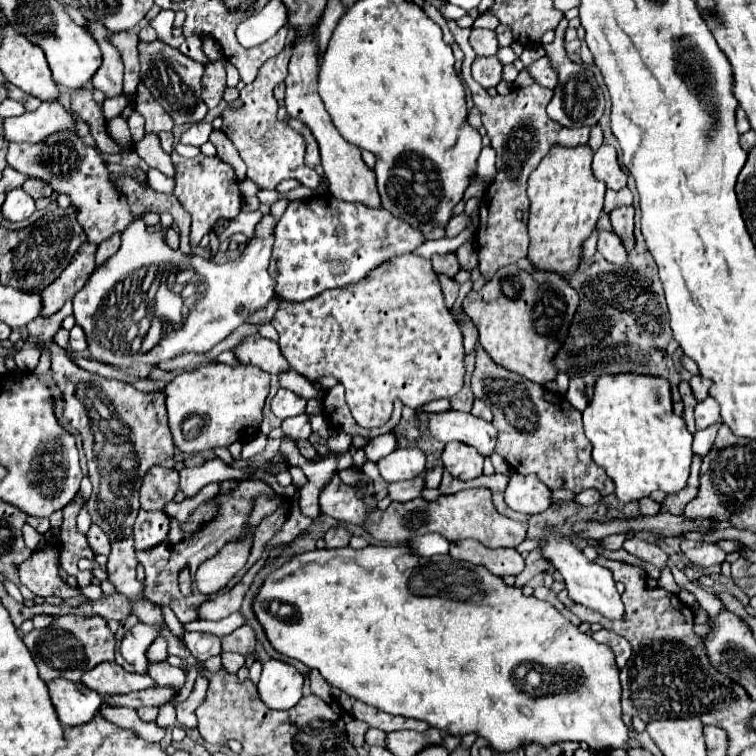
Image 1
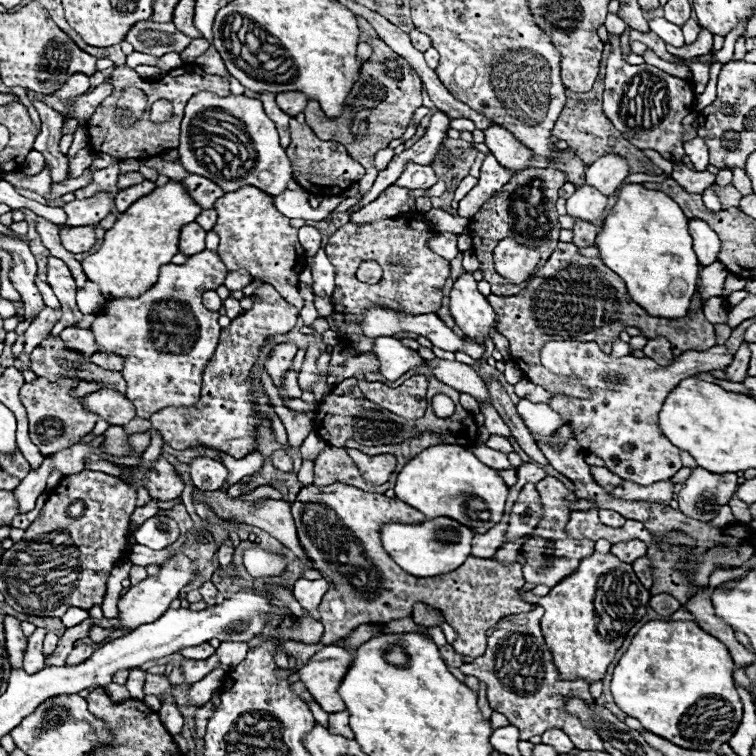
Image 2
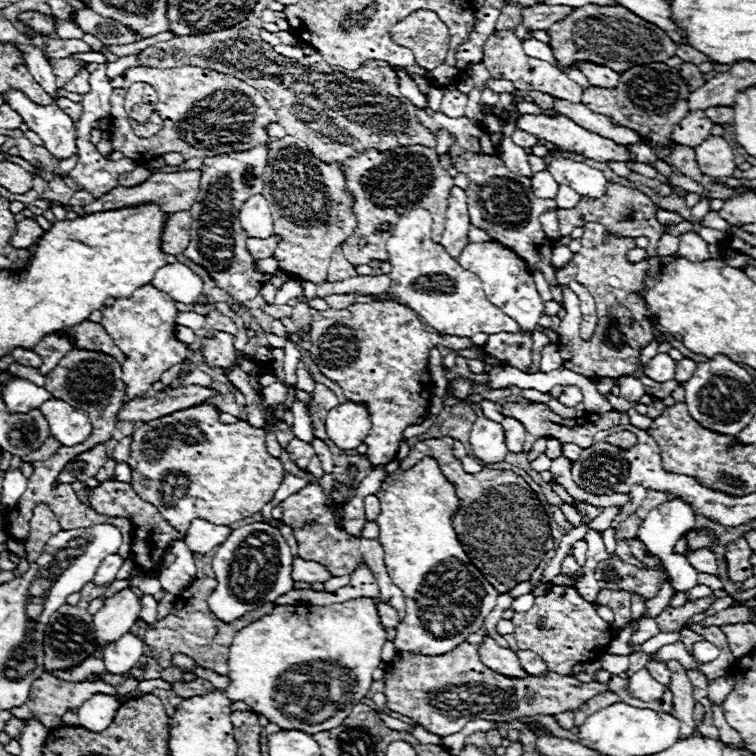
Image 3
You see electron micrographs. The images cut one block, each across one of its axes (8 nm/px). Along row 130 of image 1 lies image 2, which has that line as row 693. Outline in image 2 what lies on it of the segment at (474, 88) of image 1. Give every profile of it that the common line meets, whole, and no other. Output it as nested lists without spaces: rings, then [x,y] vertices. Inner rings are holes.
[[[536,606],[530,612],[502,618],[494,628],[488,630],[488,646],[484,656],[476,658],[470,664],[462,664],[460,670],[466,676],[476,676],[486,684],[486,694],[492,710],[504,714],[508,722],[520,730],[520,740],[540,736],[548,728],[562,728],[578,750],[602,750],[598,732],[582,728],[578,716],[570,716],[570,712],[566,712],[566,696],[578,696],[586,700],[586,704],[592,704],[592,696],[584,680],[558,680],[558,670],[540,630],[542,612],[544,608]]]

